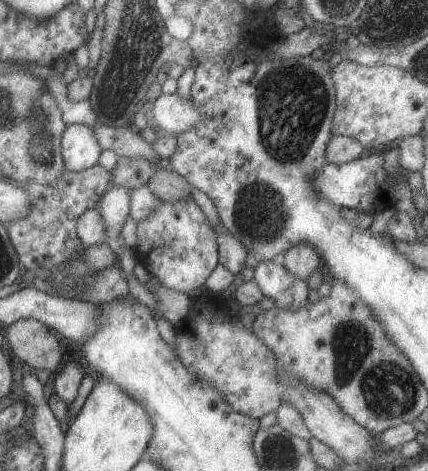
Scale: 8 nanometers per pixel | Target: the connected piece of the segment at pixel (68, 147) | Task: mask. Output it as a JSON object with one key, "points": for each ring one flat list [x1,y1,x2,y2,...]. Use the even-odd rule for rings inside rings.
{"points":[[77,123,67,125,63,133,63,156,68,172,81,172,95,166,104,150,94,128]]}

